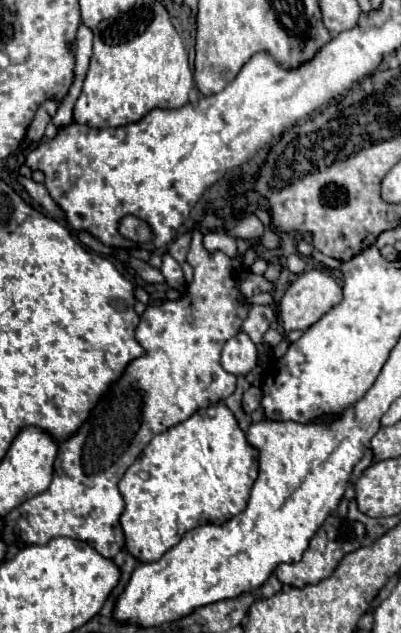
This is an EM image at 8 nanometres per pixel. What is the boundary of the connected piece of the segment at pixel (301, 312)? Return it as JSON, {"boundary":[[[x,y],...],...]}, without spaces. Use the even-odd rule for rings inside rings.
{"boundary":[[[306,270],[302,272],[286,290],[286,294],[280,300],[280,320],[284,332],[292,330],[308,330],[314,322],[318,322],[332,306],[336,306],[342,300],[342,288],[336,284],[336,280],[324,272],[324,270]]]}

